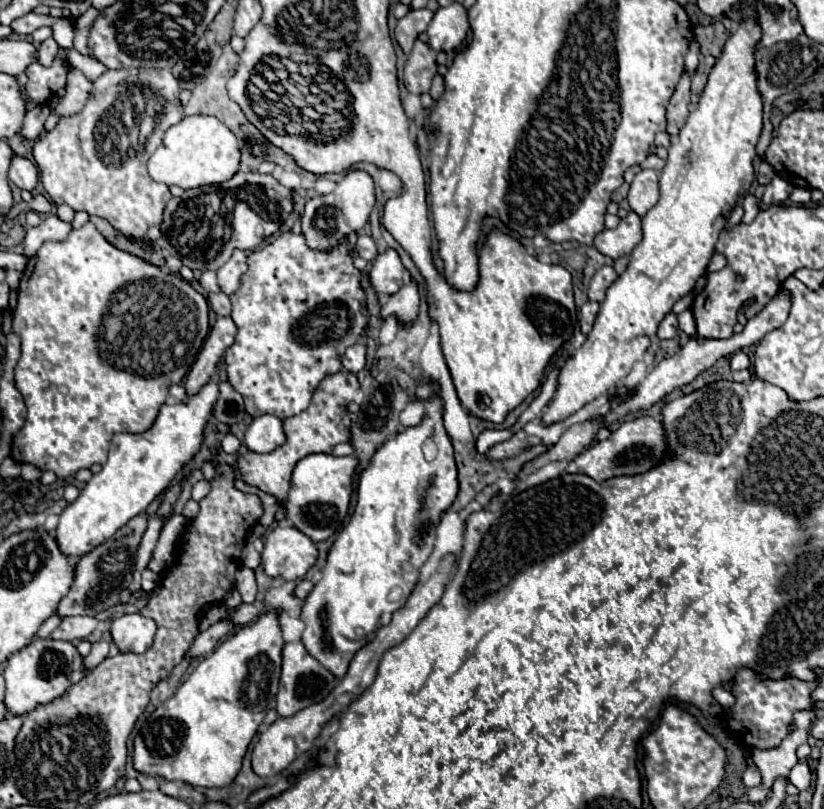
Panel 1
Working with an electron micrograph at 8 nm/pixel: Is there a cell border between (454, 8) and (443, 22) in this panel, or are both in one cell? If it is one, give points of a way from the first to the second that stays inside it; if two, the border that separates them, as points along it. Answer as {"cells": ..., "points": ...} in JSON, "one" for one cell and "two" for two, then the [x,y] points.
{"cells":"one","points":[[447,15]]}

